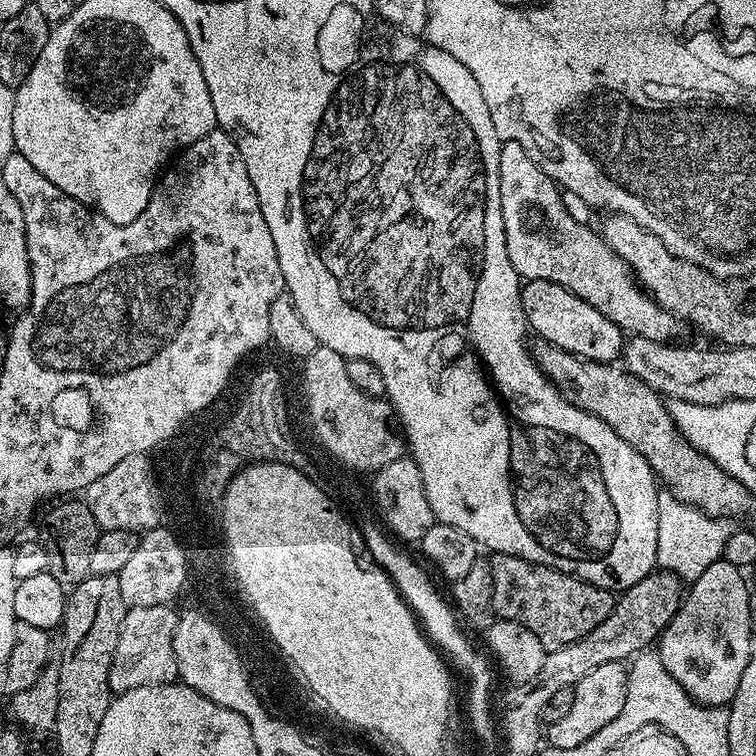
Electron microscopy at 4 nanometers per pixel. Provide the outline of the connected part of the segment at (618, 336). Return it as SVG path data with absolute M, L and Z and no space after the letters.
M530 280L521 287L520 301L524 318L529 329L537 332L546 344L566 350L583 360L593 360L599 364L611 364L621 355L626 343L625 333L606 314L598 314L590 302L578 298L570 290L549 280Z

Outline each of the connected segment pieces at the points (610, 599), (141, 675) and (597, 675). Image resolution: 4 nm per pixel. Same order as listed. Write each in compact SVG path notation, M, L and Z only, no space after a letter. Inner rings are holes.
M499 554L493 555L490 563L494 578L493 613L499 619L525 624L549 649L561 648L590 634L598 622L610 618L616 606L617 597L609 589L579 580L557 568Z
M138 606L128 608L118 630L118 646L114 646L114 656L110 662L108 675L109 693L129 692L138 686L171 684L177 679L174 658L174 630L178 619L175 607Z
M606 662L606 666L598 666L594 670L590 670L590 674L586 674L572 688L574 694L574 703L570 705L562 718L558 718L558 722L547 725L546 740L553 744L556 748L561 748L561 753L568 753L571 748L584 748L591 741L592 737L597 736L599 732L605 731L609 726L615 725L618 714L622 714L622 706L626 702L626 686L628 685L628 668L621 662Z

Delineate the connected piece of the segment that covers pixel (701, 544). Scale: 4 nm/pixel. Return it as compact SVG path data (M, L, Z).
M664 490L658 498L658 542L656 563L665 572L673 572L681 581L694 582L705 575L708 568L724 555L724 547L734 531L733 525L724 518L708 516L700 509L683 504L672 493Z

